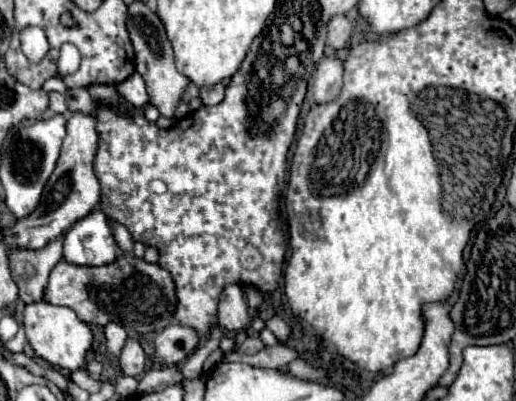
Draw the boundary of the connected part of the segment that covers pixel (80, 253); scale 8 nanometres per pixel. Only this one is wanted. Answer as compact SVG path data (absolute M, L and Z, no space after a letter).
M101 211L77 221L67 233L63 243L63 259L71 265L109 265L115 261L117 245Z

